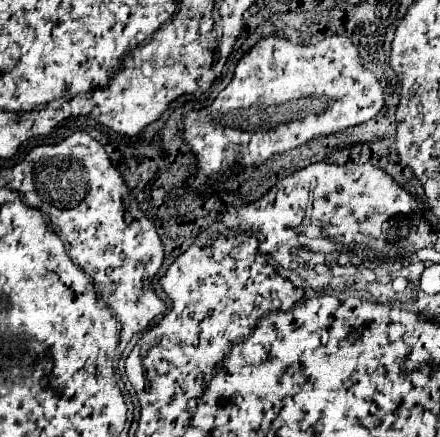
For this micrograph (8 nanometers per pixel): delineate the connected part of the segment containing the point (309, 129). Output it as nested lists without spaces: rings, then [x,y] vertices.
[[[275,36],[265,38],[265,40],[261,40],[249,54],[245,54],[245,56],[241,58],[241,62],[239,62],[237,68],[235,68],[235,76],[233,76],[231,84],[217,96],[217,100],[215,100],[209,108],[203,108],[203,110],[199,110],[199,112],[193,110],[193,112],[185,114],[185,118],[183,118],[183,122],[185,122],[185,134],[183,134],[183,138],[189,142],[191,152],[193,152],[195,158],[197,158],[197,168],[199,168],[199,172],[189,180],[189,188],[193,188],[193,190],[205,190],[205,180],[217,180],[219,174],[221,174],[223,170],[231,168],[233,164],[255,166],[255,164],[265,162],[265,160],[271,158],[273,154],[281,154],[281,152],[293,150],[293,148],[297,148],[297,146],[309,142],[309,140],[313,140],[313,138],[317,138],[317,136],[321,136],[321,134],[335,134],[335,132],[341,132],[341,130],[345,130],[345,128],[349,128],[349,126],[363,124],[363,122],[375,118],[375,116],[381,112],[383,106],[385,106],[385,90],[383,90],[383,84],[379,82],[379,78],[377,78],[371,70],[365,68],[363,58],[359,56],[357,48],[351,44],[351,40],[349,40],[347,36],[327,36],[327,38],[323,38],[319,44],[309,44],[309,46],[293,46],[293,44],[287,44],[287,40],[275,38]]]

